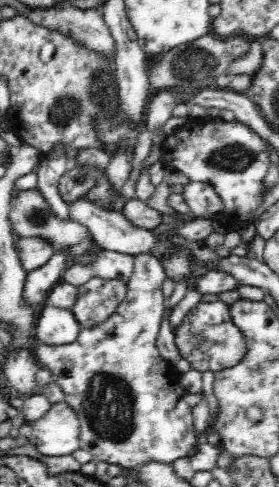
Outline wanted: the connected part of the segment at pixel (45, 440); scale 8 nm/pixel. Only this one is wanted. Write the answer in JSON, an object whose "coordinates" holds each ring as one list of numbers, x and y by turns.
{"coordinates":[[65,401,54,403,49,411,37,421,31,423,35,438,35,448,44,456,67,456,80,449,80,419,77,412]]}

